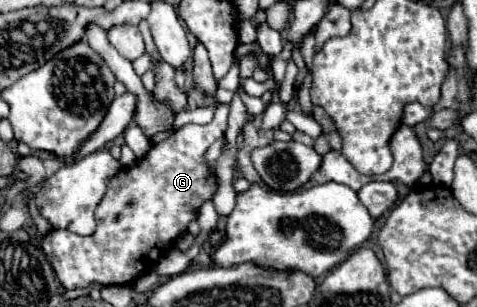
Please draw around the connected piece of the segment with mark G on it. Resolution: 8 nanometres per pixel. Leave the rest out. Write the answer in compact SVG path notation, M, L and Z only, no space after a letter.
M219 105L215 111L215 117L207 125L183 125L177 133L171 137L153 143L143 159L139 159L135 165L121 169L107 187L105 197L95 209L95 221L97 229L93 235L75 235L67 229L53 229L43 239L43 253L53 265L57 279L65 289L77 289L77 287L89 287L91 283L97 285L127 285L135 281L139 275L151 271L161 257L163 251L175 245L175 239L183 233L187 233L187 225L197 219L197 213L201 205L217 193L217 177L213 173L213 167L209 167L203 159L205 151L211 147L211 143L225 135L227 131L227 115L229 105Z

